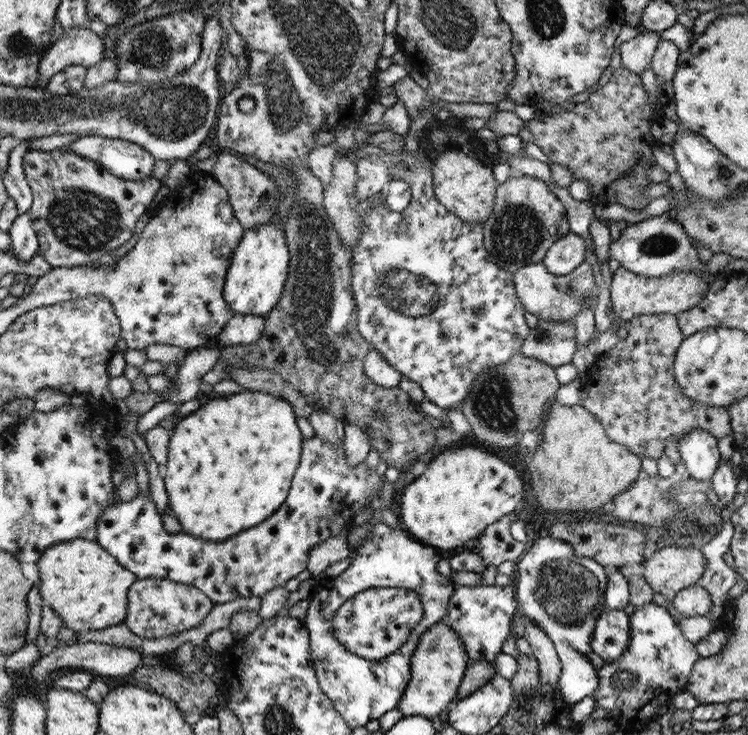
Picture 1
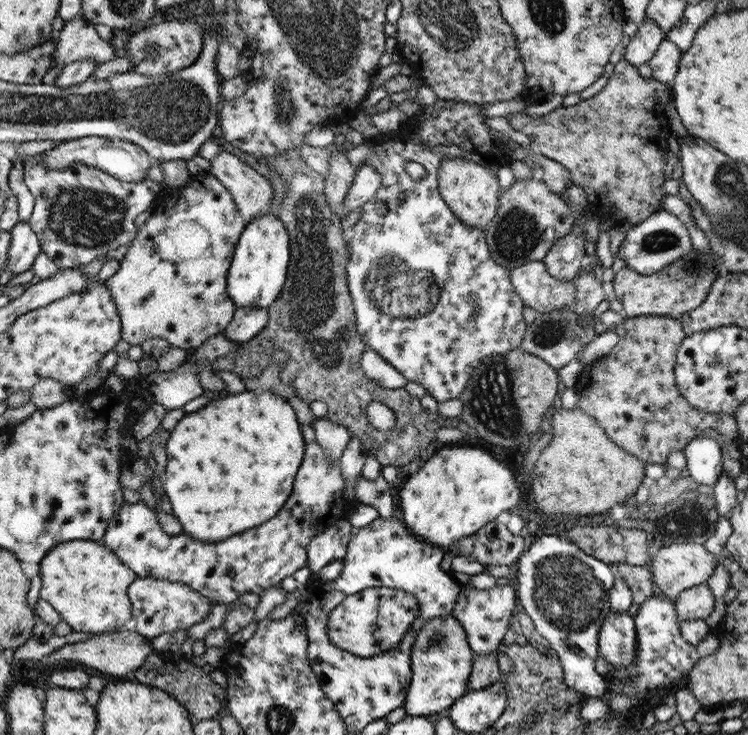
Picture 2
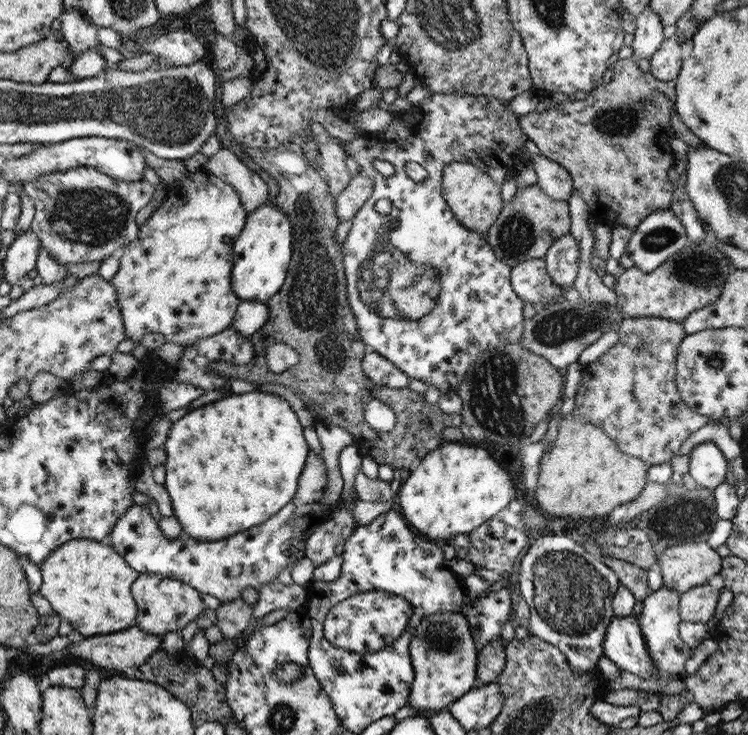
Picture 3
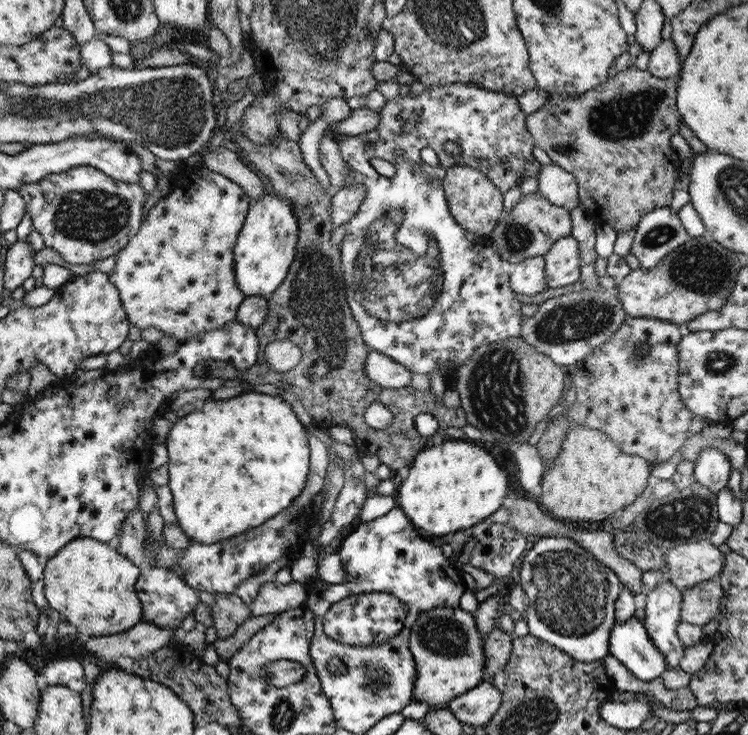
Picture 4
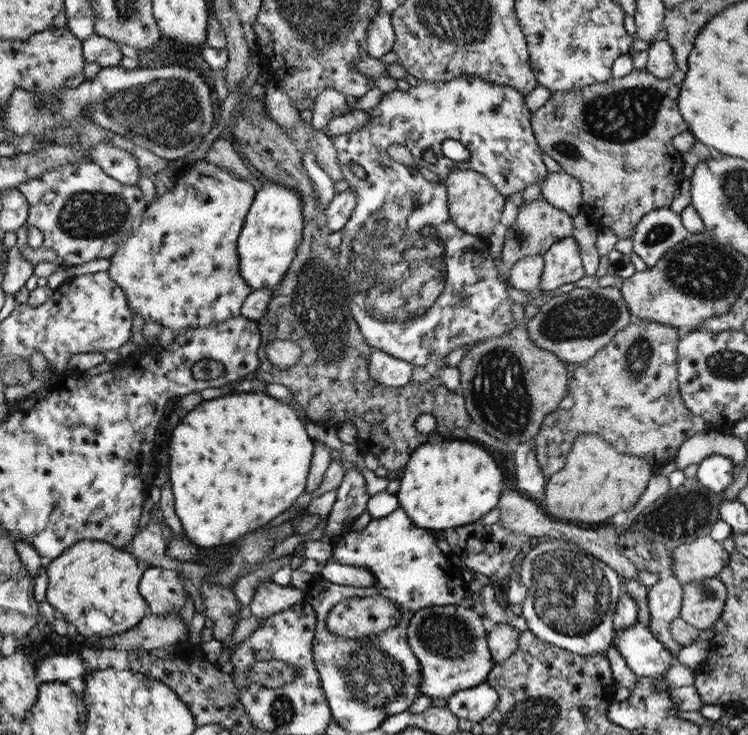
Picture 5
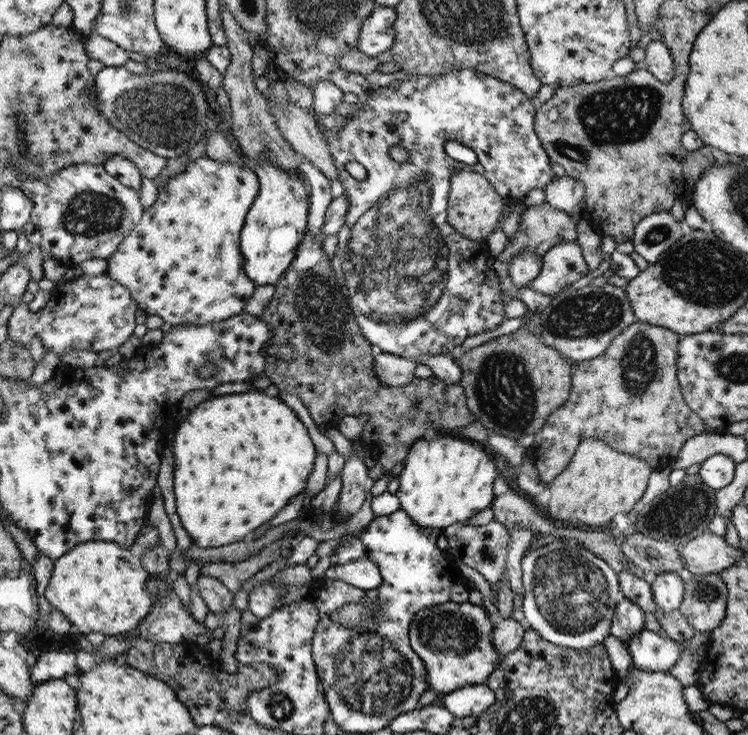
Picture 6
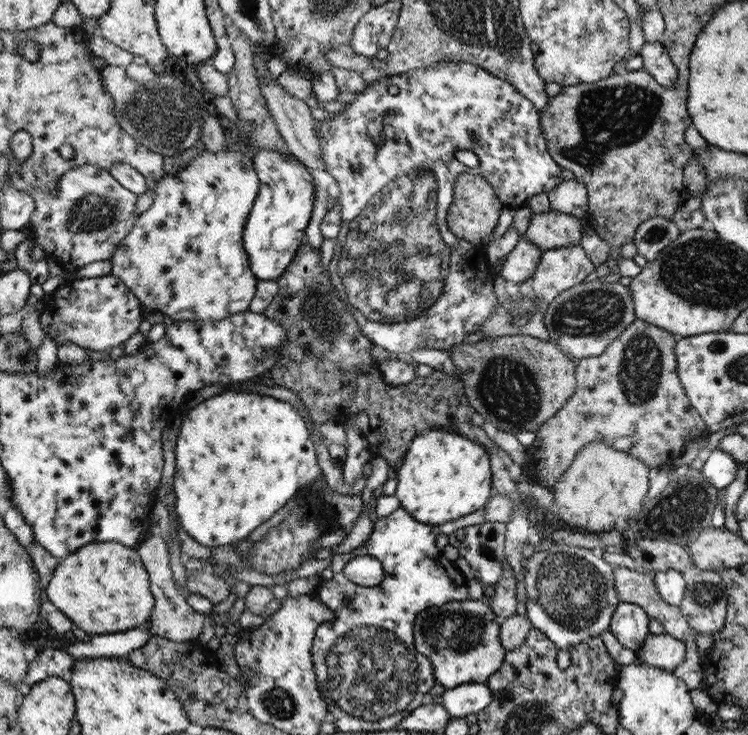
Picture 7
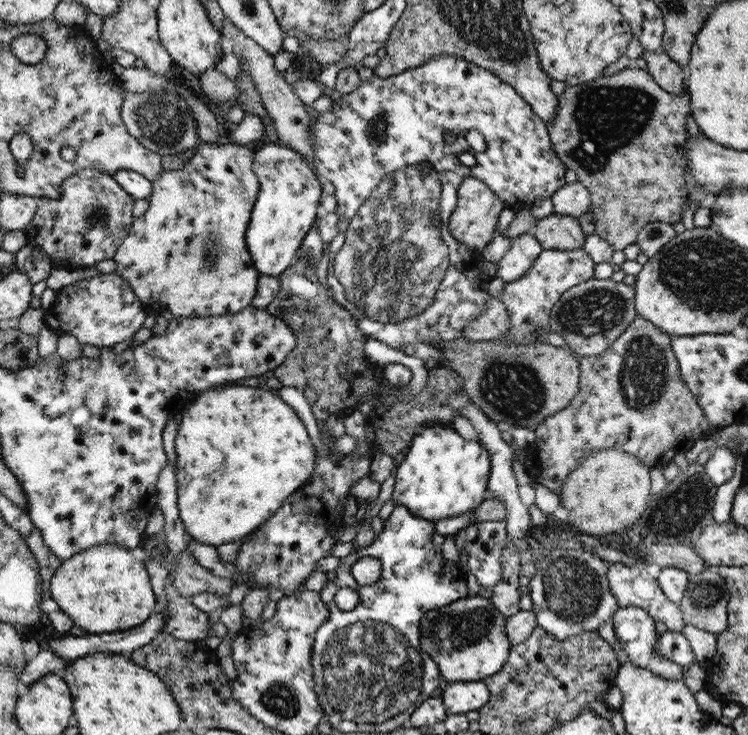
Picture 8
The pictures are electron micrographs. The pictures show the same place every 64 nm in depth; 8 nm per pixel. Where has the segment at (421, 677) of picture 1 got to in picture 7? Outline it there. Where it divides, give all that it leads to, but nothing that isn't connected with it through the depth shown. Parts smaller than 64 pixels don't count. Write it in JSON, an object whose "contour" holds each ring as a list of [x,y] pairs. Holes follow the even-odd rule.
{"contour":[[[467,599],[433,606],[417,614],[413,624],[413,643],[417,652],[431,662],[436,683],[442,684],[445,689],[468,683],[485,683],[503,665],[506,650],[501,643],[500,624],[496,623],[494,613],[490,602]]]}

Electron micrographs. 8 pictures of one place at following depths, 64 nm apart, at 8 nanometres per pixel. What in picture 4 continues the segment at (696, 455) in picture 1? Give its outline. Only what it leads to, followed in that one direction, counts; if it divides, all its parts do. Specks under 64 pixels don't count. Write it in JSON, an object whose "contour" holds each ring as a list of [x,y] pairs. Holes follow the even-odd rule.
{"contour":[[[708,447],[701,452],[696,458],[693,475],[696,482],[717,494],[728,486],[732,466],[719,448]]]}

